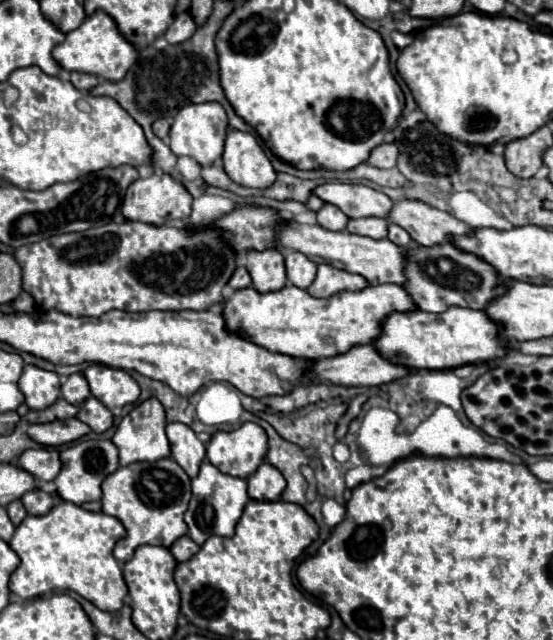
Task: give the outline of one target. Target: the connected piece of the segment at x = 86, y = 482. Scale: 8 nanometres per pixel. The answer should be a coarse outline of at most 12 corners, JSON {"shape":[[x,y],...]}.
{"shape":[[81,440],[53,480],[77,506],[101,500],[101,482],[119,468],[111,440]]}

